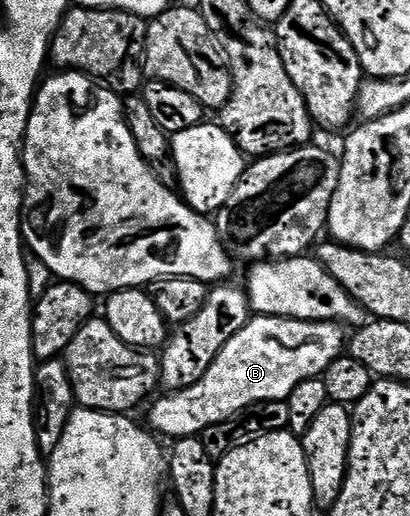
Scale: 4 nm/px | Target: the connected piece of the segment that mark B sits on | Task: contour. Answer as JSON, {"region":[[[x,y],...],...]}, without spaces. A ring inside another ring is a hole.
{"region":[[[253,316],[246,327],[242,327],[242,331],[230,338],[222,351],[218,351],[214,363],[210,363],[210,371],[206,371],[206,375],[202,375],[202,379],[198,379],[194,387],[186,387],[177,393],[165,392],[164,397],[157,396],[157,401],[151,402],[152,414],[148,421],[157,429],[155,432],[161,438],[194,437],[206,431],[206,427],[214,427],[214,423],[237,417],[242,410],[252,405],[266,401],[287,401],[290,391],[294,391],[298,383],[323,375],[330,363],[342,356],[346,349],[344,332],[345,326],[335,321],[299,321],[289,317]]]}

